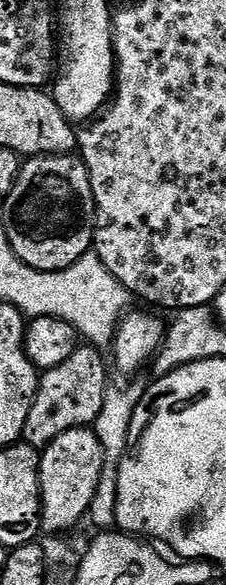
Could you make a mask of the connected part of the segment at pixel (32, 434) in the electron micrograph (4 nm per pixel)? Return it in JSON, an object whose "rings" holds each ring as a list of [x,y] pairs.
{"rings":[[[80,347],[76,349],[73,355],[69,355],[69,359],[65,359],[65,363],[61,363],[61,367],[48,369],[40,376],[39,390],[33,399],[29,419],[25,419],[22,436],[22,440],[32,449],[44,450],[51,441],[70,429],[94,426],[97,415],[103,406],[103,401],[109,392],[109,384],[107,385],[107,367],[109,371],[109,365],[108,362],[107,365],[103,362],[103,357],[99,353],[102,352],[95,347]]]}

